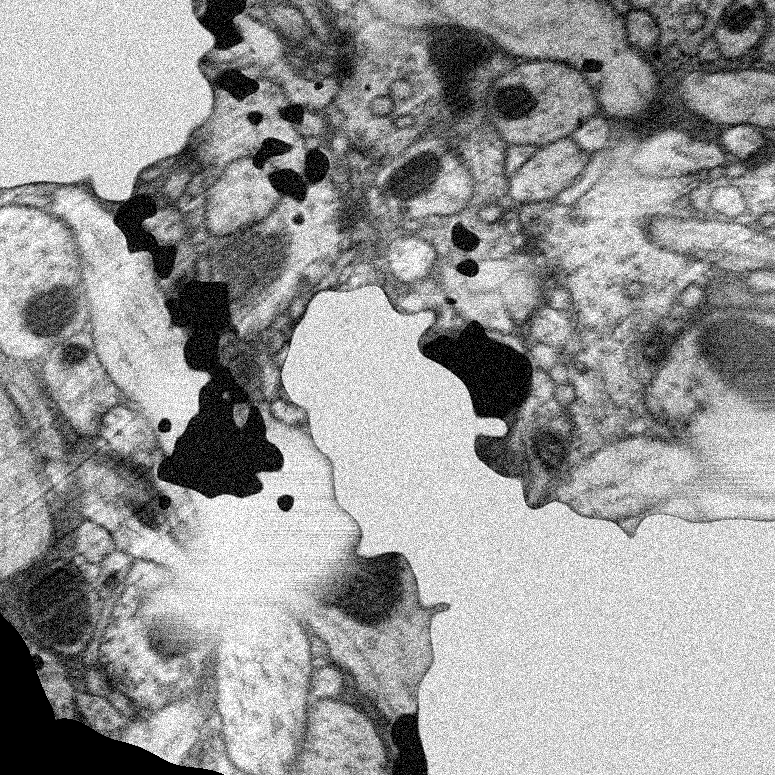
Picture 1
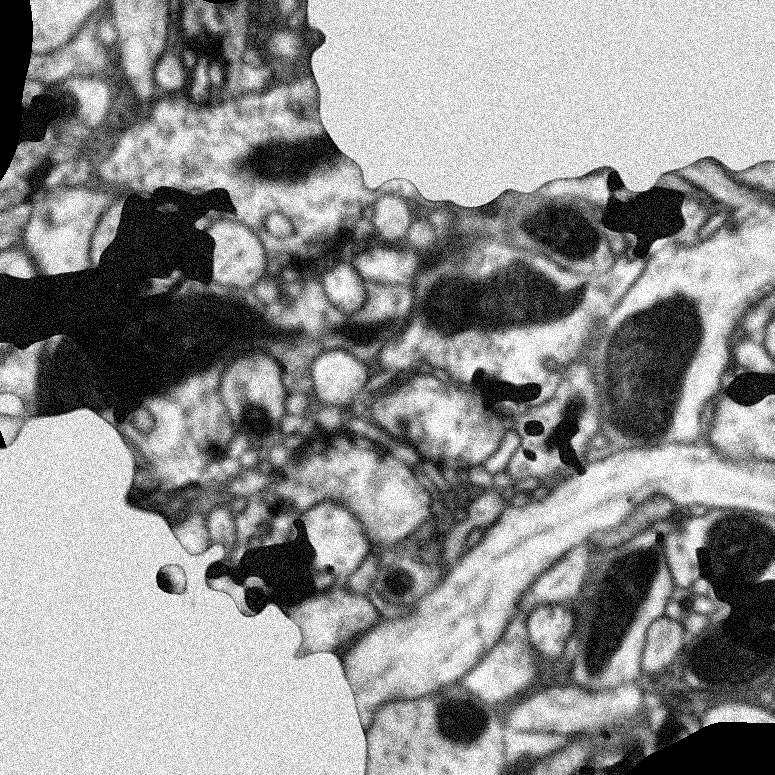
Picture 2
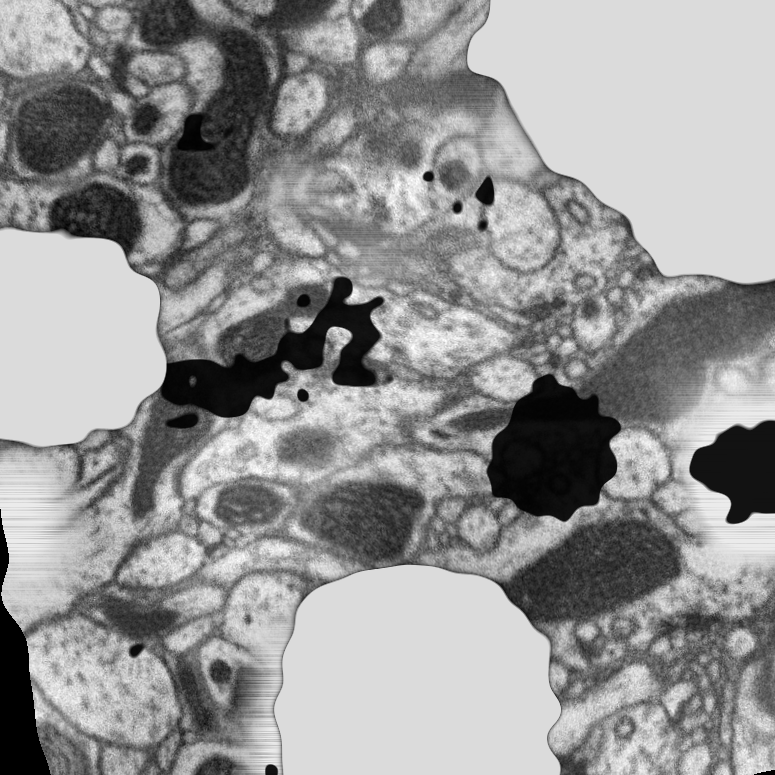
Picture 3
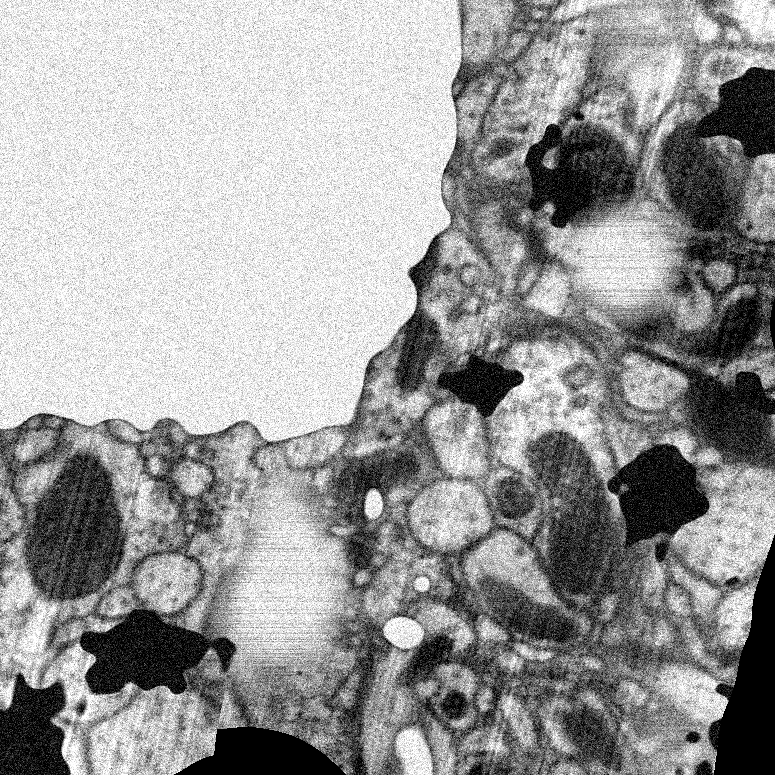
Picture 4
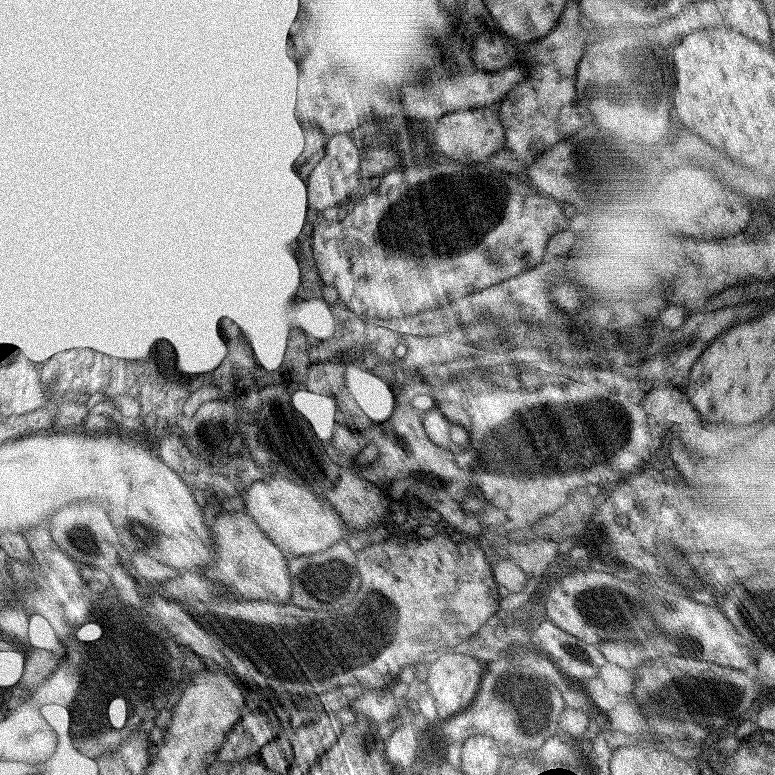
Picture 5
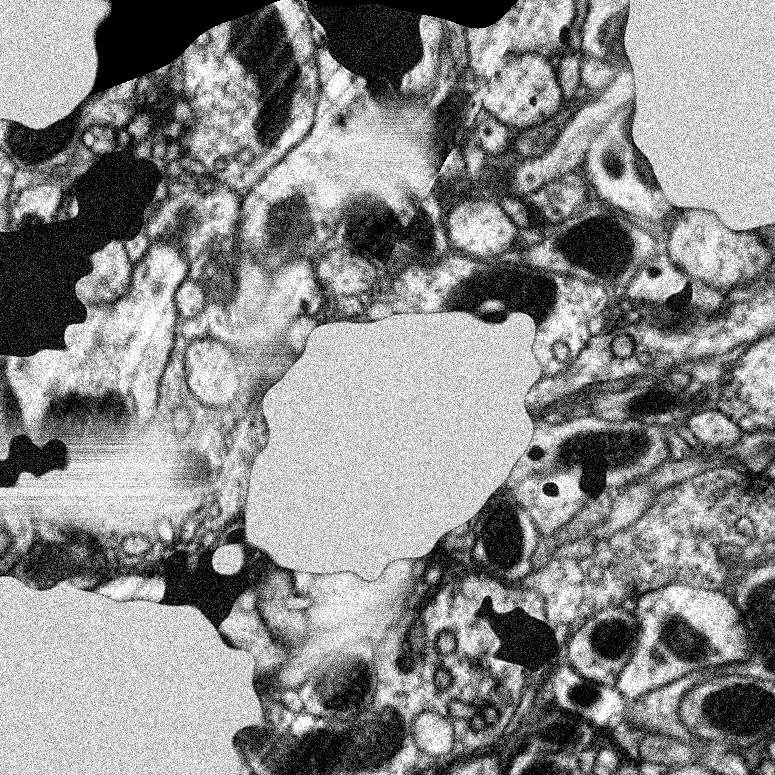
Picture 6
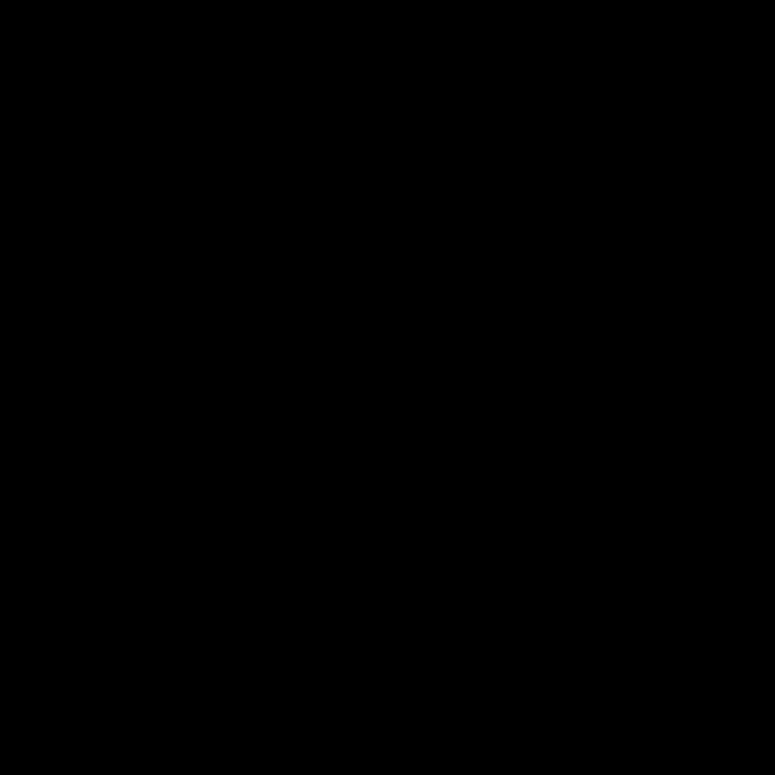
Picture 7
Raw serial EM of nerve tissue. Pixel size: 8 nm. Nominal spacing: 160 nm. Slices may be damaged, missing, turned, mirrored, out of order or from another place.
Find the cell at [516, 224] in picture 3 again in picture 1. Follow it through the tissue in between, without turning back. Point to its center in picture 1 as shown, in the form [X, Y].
[245, 194]

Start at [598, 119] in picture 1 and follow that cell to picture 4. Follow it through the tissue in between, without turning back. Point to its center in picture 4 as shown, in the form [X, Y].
[120, 601]

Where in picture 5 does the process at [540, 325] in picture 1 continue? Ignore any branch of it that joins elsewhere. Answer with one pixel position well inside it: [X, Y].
[333, 181]

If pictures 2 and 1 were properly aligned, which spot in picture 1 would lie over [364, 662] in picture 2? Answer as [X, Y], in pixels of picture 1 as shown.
[110, 230]

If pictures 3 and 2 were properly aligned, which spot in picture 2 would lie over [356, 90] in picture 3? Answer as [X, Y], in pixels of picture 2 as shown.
[494, 657]

